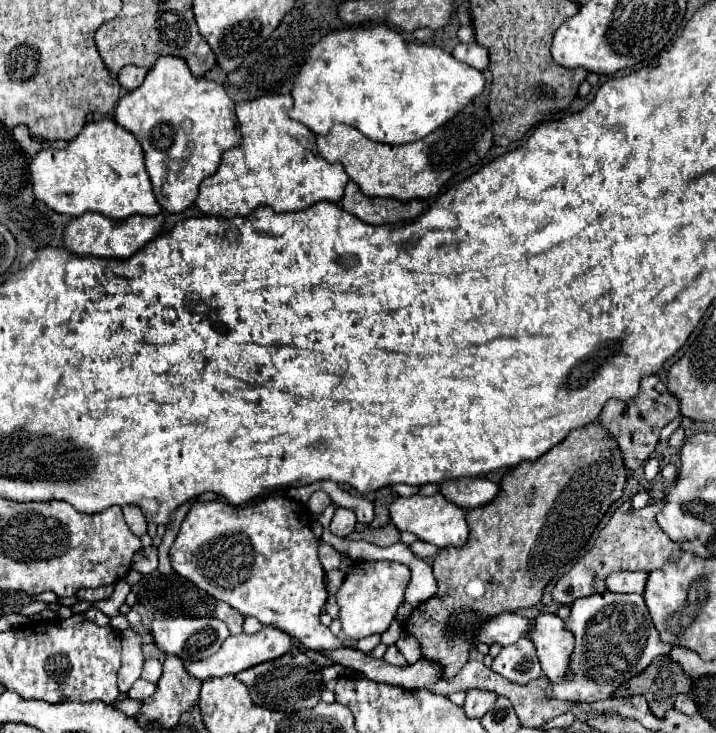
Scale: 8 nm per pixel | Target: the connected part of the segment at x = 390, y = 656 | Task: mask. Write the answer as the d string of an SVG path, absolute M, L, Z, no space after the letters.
M389 645L387 653L383 655L383 661L385 661L385 663L391 663L391 665L403 665L403 663L407 663L407 661L405 661L405 657L399 653L395 645Z

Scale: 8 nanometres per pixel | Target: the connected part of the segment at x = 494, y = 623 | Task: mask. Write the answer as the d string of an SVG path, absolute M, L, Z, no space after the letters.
M505 613L497 615L495 619L489 619L477 635L475 643L499 643L499 645L513 645L521 637L527 637L531 631L531 621L517 615L517 613Z

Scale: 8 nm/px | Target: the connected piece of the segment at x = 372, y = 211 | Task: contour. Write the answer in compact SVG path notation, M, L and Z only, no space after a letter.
M351 181L345 187L341 207L347 213L353 213L355 217L359 217L361 221L371 223L371 225L407 221L407 219L415 219L423 213L421 199L399 201L399 199L391 199L391 197L367 197Z

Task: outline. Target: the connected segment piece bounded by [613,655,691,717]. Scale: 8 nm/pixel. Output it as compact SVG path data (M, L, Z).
M661 655L653 659L653 663L639 673L635 679L623 683L613 695L645 695L649 709L655 717L665 715L665 711L673 709L673 701L677 693L689 693L691 679L683 673L681 665L675 663L669 655Z

